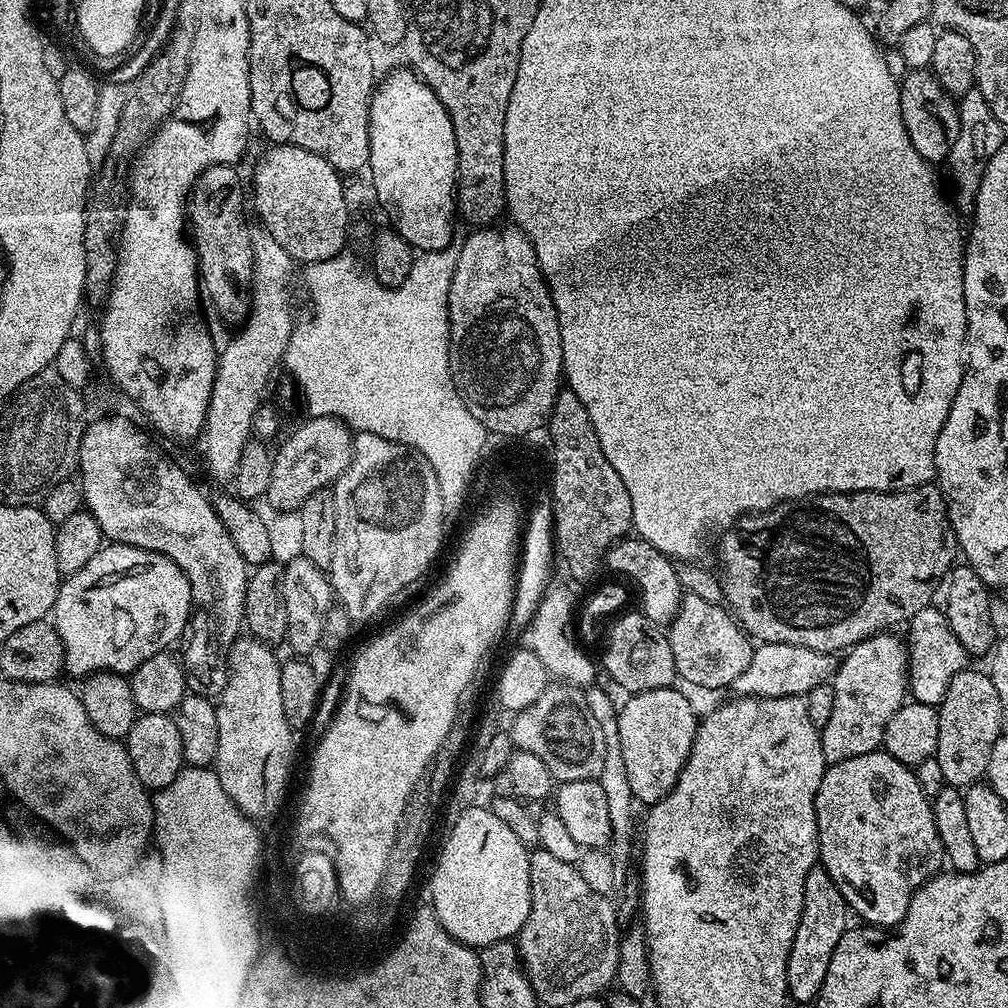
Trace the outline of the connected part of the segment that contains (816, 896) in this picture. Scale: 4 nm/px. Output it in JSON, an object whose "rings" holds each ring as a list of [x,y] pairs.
{"rings":[[[822,866],[812,868],[810,874],[806,874],[802,918],[794,934],[794,946],[790,946],[790,958],[786,966],[788,994],[795,1003],[797,1000],[800,1004],[811,1005],[822,990],[822,982],[826,982],[826,970],[830,970],[834,946],[838,946],[842,934],[850,927],[848,916],[850,917],[849,906],[842,898],[842,890],[834,878],[830,878]]]}

